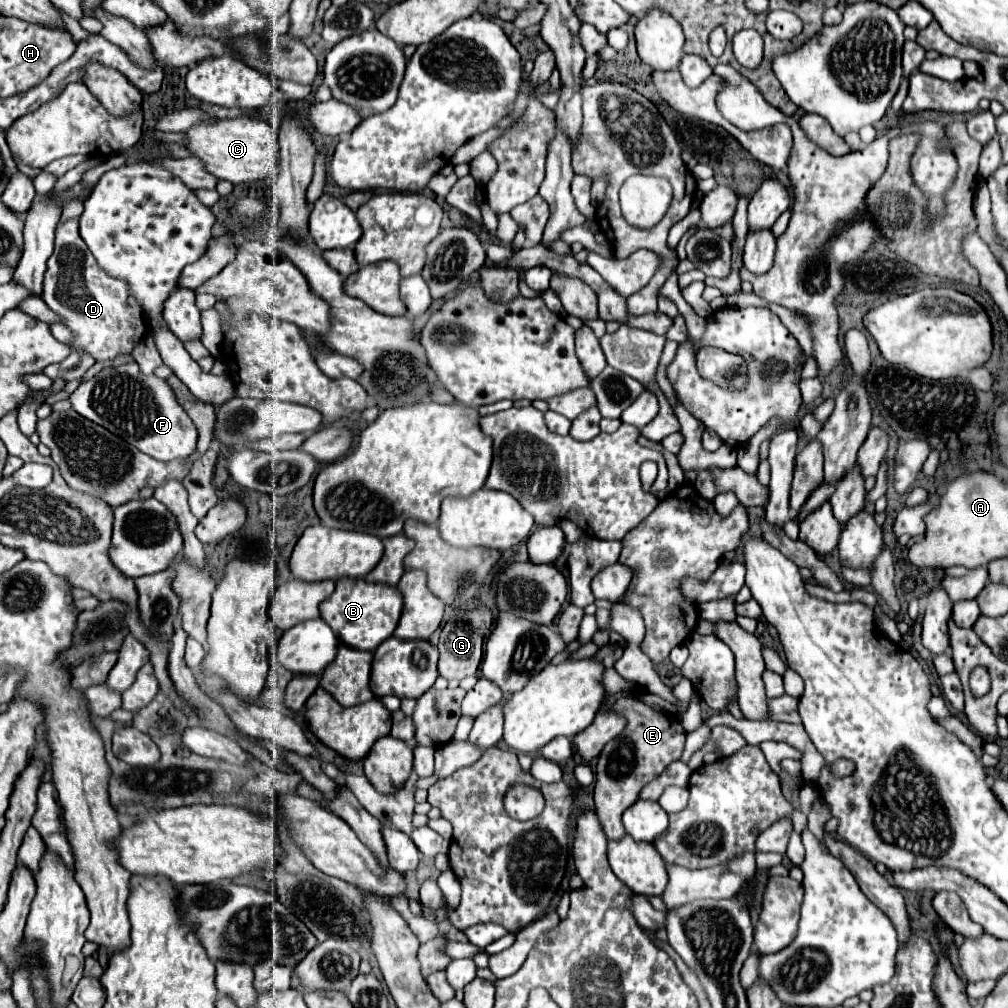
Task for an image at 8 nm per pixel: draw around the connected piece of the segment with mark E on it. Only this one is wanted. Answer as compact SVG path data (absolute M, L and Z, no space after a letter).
M624 695L616 699L612 711L626 719L624 731L606 743L598 757L596 765L596 783L594 783L594 809L600 817L600 823L608 839L620 839L626 835L622 825L622 813L636 803L642 787L654 781L672 761L678 761L684 749L686 731L680 725L678 715L662 713L638 701L634 695Z

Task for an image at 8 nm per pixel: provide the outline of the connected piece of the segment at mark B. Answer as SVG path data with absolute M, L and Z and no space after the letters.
M344 577L336 581L336 591L320 603L320 617L332 627L332 631L352 649L376 651L376 647L392 637L402 613L402 597L396 587L384 583L368 583L364 579Z

